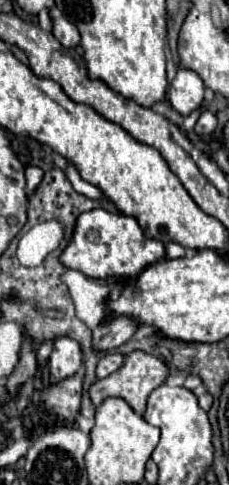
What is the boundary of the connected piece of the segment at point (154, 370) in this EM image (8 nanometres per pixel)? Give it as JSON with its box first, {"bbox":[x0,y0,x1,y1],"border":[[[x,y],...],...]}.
{"bbox":[88,350,168,416],"border":[[[136,350],[136,352],[130,352],[128,356],[124,356],[124,364],[114,374],[110,374],[110,376],[106,376],[102,380],[96,380],[90,386],[88,394],[90,394],[90,400],[92,400],[94,406],[100,406],[106,398],[112,398],[112,396],[122,398],[132,406],[132,410],[138,416],[142,416],[144,410],[146,410],[146,398],[150,396],[150,392],[154,388],[158,388],[166,380],[166,374],[168,374],[168,366],[160,358]]]}

